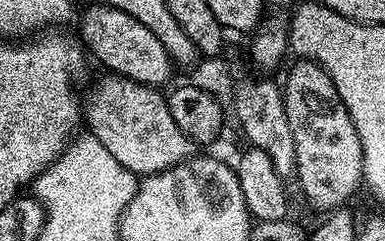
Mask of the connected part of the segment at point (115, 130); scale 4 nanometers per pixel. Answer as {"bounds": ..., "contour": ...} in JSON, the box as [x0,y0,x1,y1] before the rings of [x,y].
{"bounds":[84,72,196,175],"contour":[[[107,72],[90,89],[90,94],[84,97],[84,125],[89,132],[104,143],[104,147],[113,155],[120,167],[128,167],[128,171],[139,175],[153,175],[178,165],[181,161],[188,161],[195,156],[196,145],[172,119],[169,100],[161,97],[159,90],[152,85],[141,85],[127,77],[120,77],[117,73]]]}

